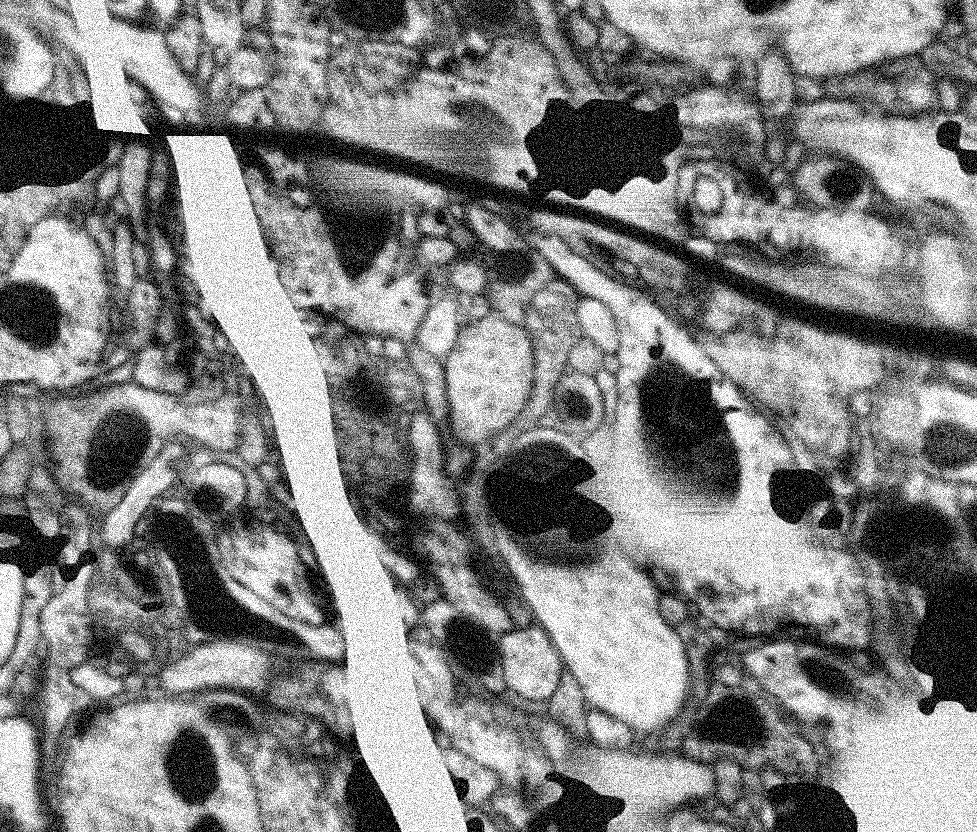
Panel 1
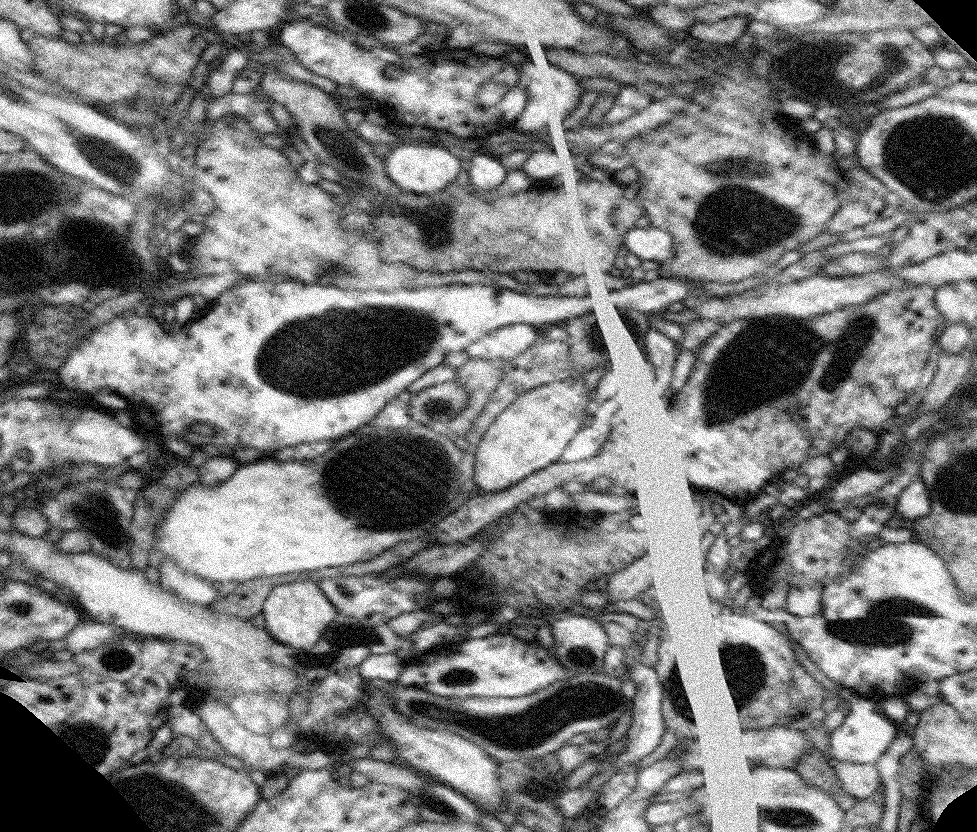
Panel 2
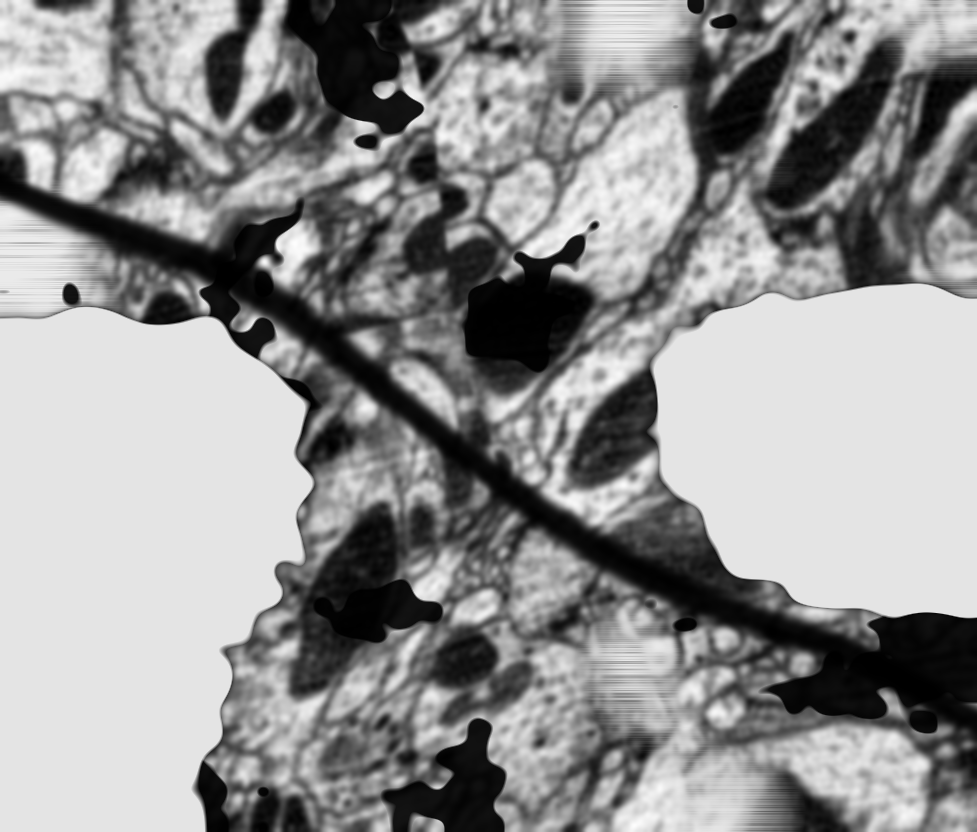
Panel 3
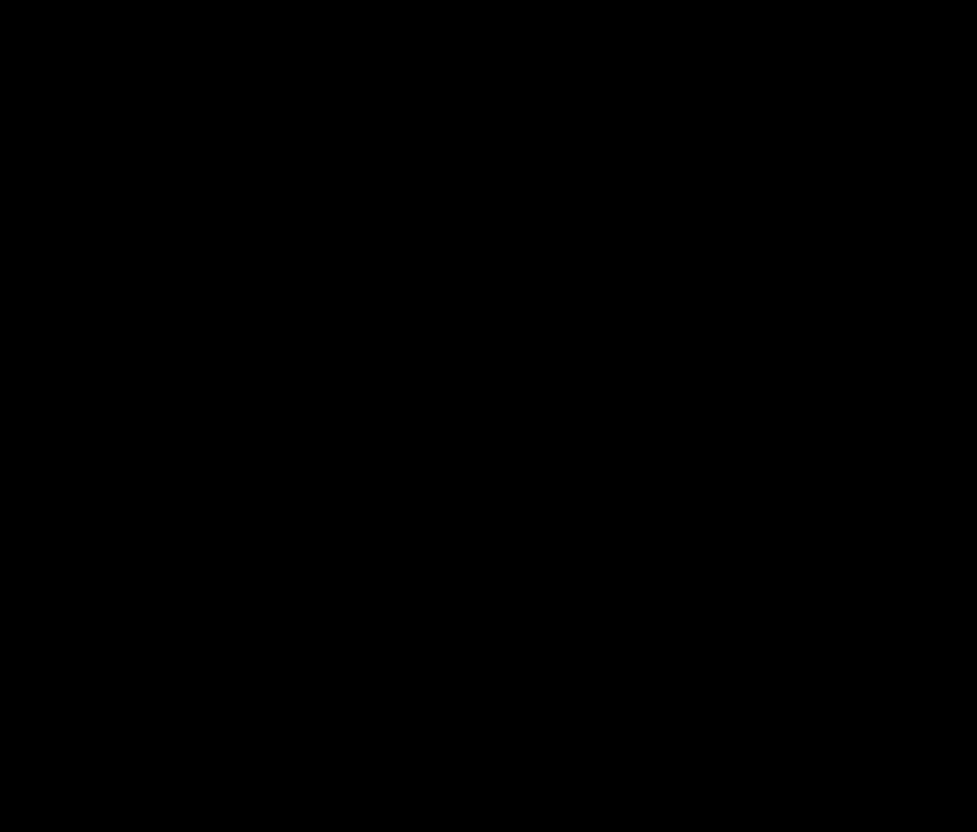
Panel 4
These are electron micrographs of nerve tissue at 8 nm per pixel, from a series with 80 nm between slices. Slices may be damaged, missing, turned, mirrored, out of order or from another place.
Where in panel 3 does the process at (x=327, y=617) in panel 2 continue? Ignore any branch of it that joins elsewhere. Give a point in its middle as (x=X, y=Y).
(x=520, y=199)

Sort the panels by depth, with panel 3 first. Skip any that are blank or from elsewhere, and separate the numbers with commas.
3, 1, 2

